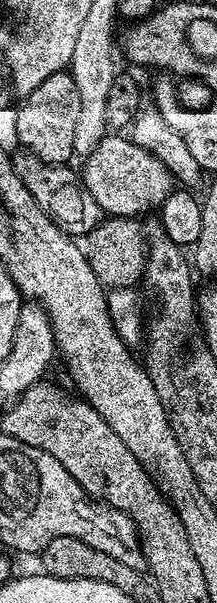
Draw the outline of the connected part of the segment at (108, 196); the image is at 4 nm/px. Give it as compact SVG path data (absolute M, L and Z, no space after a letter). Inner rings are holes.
M118 132L107 133L106 137L100 140L100 144L95 148L95 150L88 155L81 163L82 170L80 169L80 177L82 180L83 187L86 193L91 194L92 197L96 200L96 204L100 204L103 215L113 216L115 218L138 218L139 216L145 215L147 212L145 210L150 210L153 208L161 207L162 201L171 194L176 188L176 179L173 174L170 173L168 168L164 168L164 164L160 164L160 160L156 160L153 156L150 155L144 148L140 148L136 143L131 142L129 137L123 136Z

